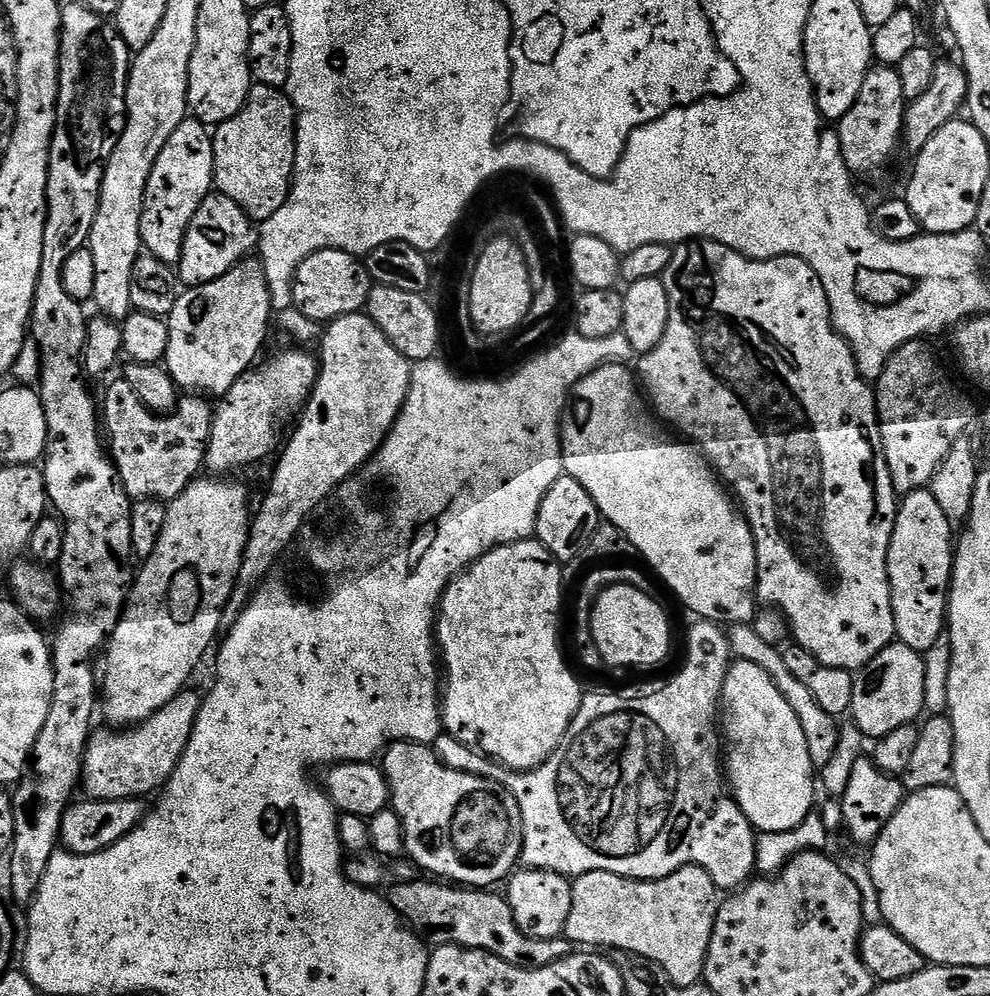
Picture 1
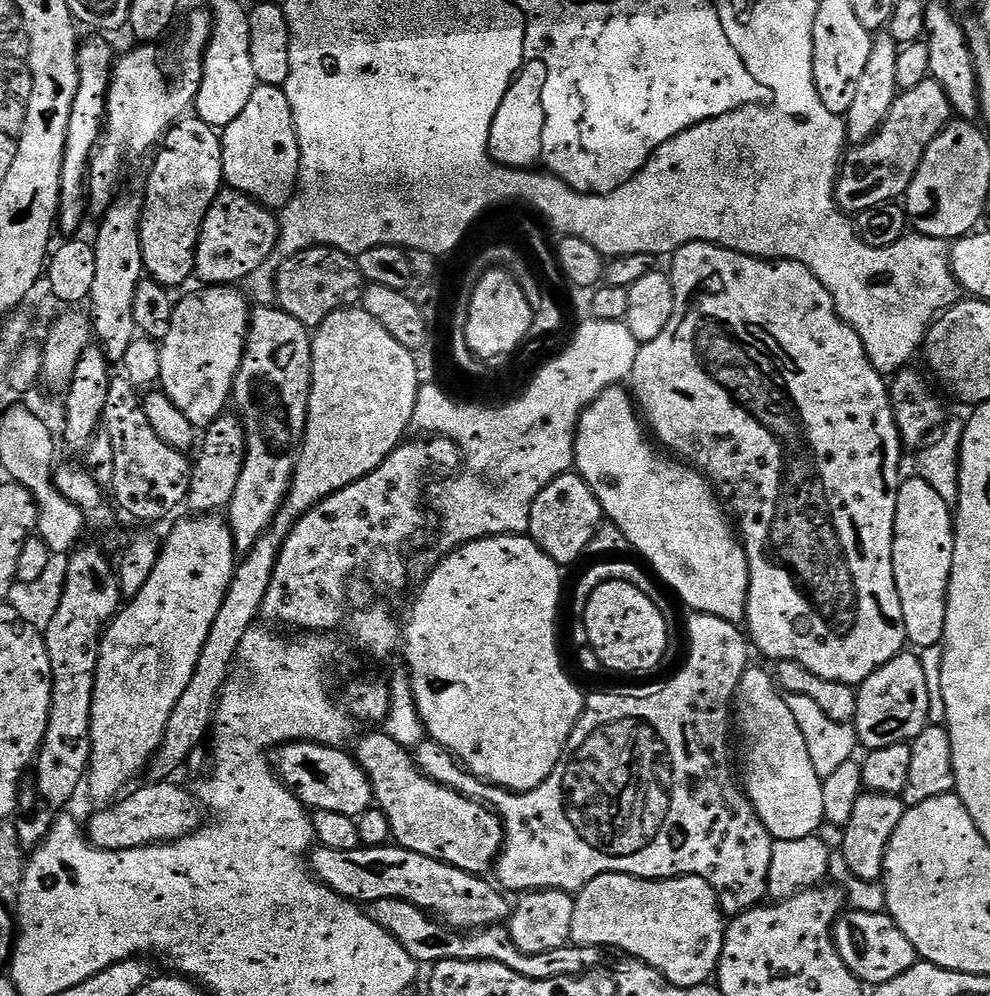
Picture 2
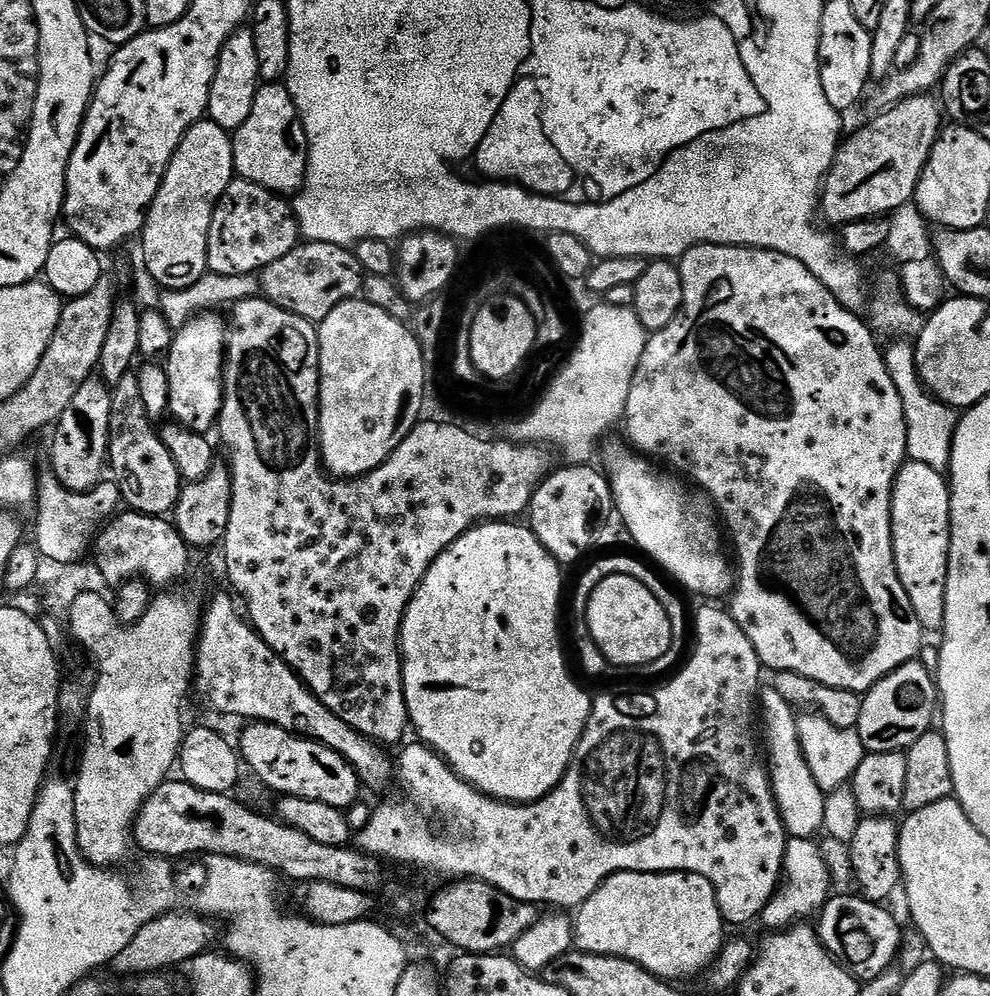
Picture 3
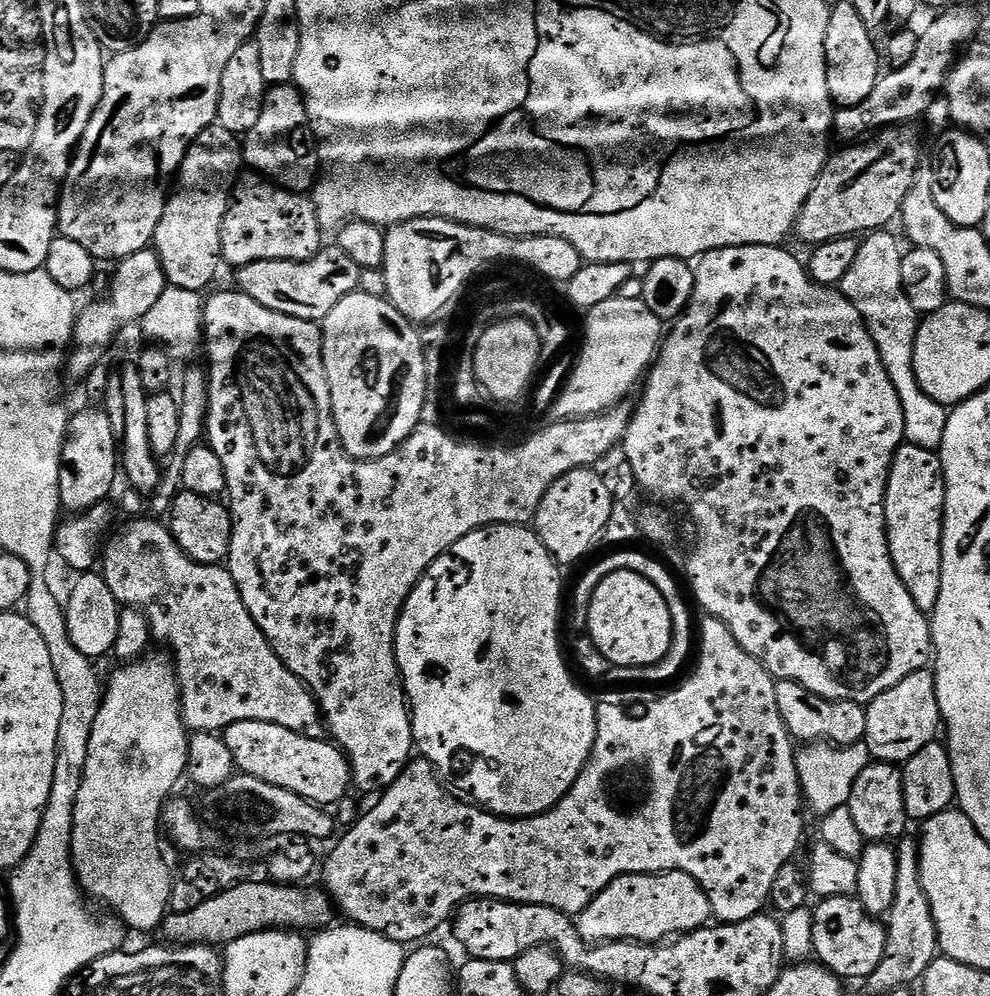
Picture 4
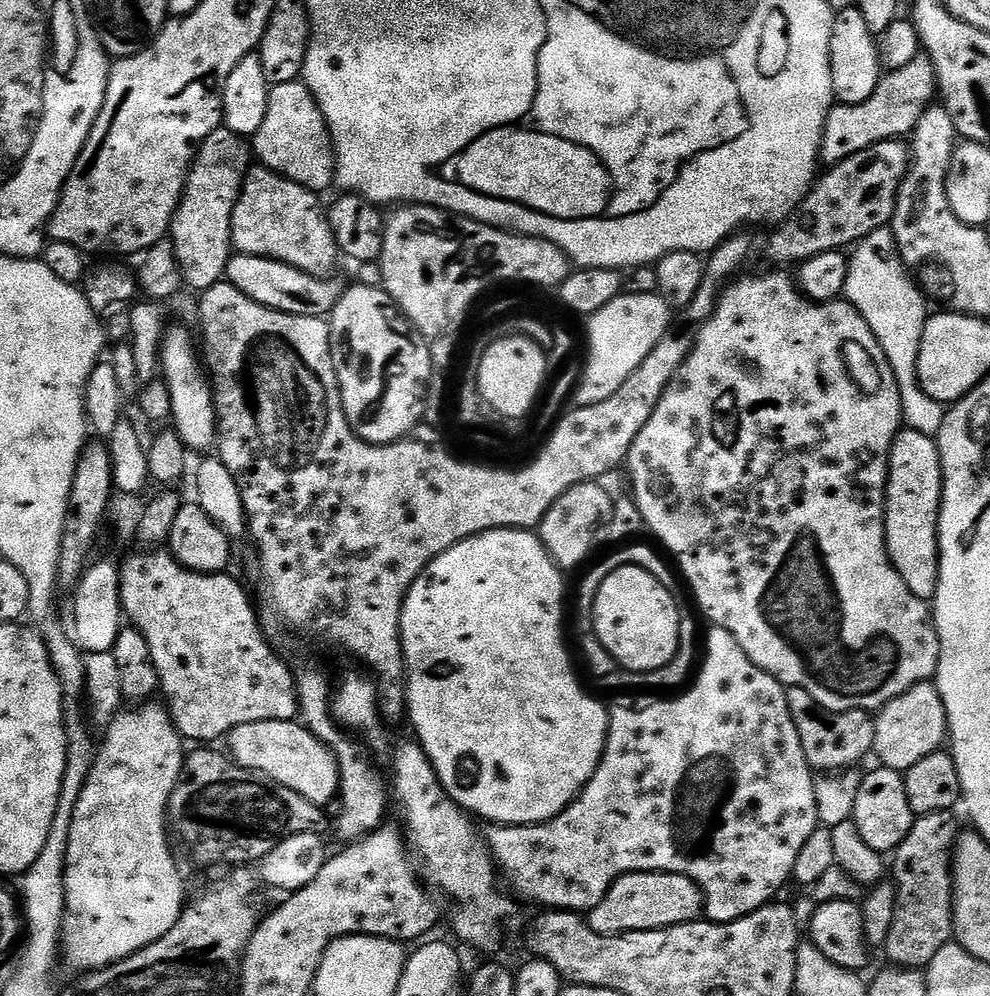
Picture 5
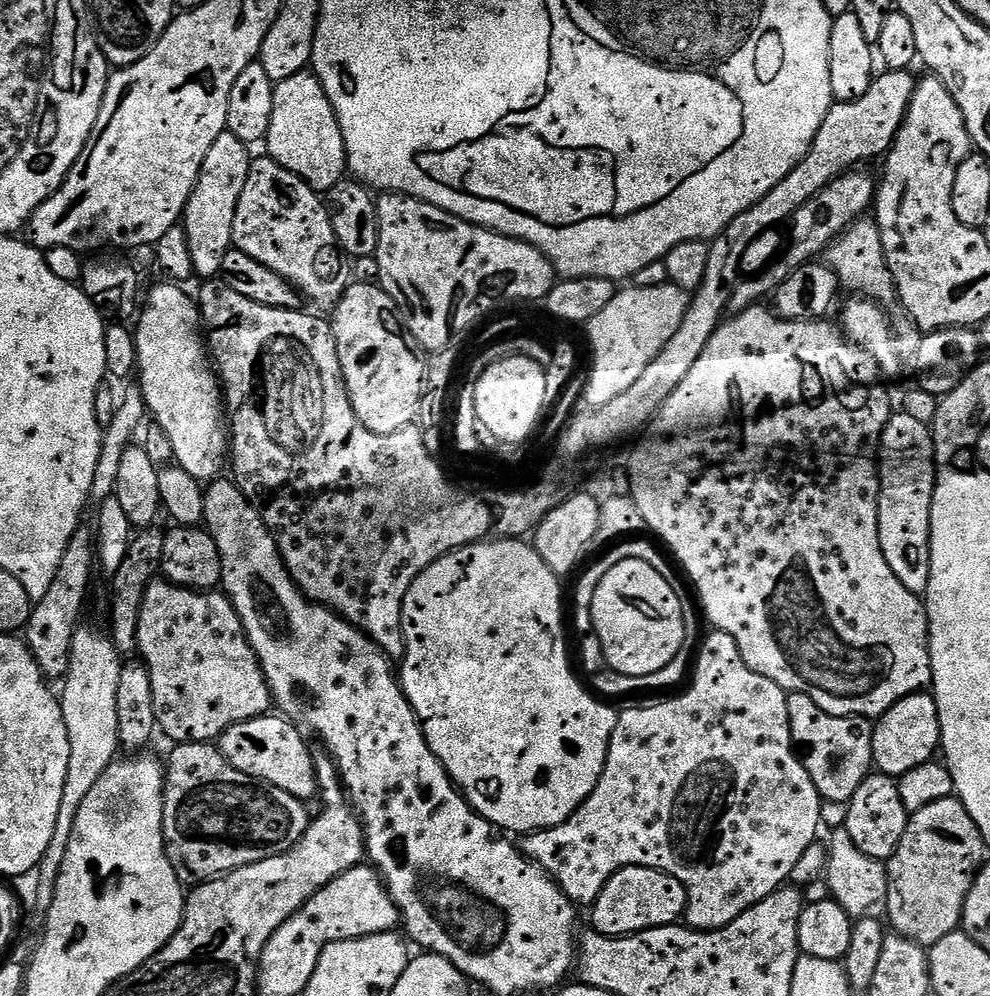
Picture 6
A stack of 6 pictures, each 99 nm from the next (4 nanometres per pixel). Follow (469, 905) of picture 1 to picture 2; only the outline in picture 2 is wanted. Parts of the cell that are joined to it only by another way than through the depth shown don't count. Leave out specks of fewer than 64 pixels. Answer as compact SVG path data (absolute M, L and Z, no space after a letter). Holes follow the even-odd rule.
M382 898L367 905L368 917L378 922L398 943L414 958L417 965L434 966L443 960L489 960L498 962L526 978L545 980L559 976L579 976L588 974L591 968L600 964L601 949L590 948L582 944L566 943L558 949L546 950L545 953L523 953L514 944L509 929L504 926L461 930L452 928L443 920L398 898Z

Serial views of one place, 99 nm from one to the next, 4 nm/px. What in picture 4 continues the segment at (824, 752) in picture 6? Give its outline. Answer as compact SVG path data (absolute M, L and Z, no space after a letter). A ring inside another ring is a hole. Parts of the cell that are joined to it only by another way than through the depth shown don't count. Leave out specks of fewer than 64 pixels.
M776 680L776 697L778 710L786 722L793 741L823 742L846 749L864 740L866 711L861 705L845 700L827 700L806 690L806 686L794 683L793 680Z

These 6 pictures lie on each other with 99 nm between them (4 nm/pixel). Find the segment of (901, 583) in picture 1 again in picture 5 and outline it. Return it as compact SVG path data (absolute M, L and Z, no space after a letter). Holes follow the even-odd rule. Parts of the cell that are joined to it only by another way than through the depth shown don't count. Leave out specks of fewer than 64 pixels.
M905 427L896 433L888 455L888 486L884 490L884 544L902 582L920 600L931 601L940 573L940 499L944 471L933 437Z

